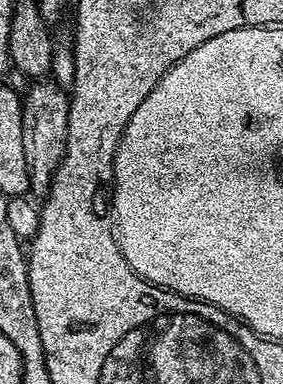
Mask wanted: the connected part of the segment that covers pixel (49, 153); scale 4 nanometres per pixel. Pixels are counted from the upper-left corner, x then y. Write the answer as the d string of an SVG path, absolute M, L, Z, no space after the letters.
M38 79L33 82L30 90L25 90L22 103L24 115L24 155L28 158L30 168L29 192L35 193L38 199L45 198L50 191L50 184L54 178L54 172L60 167L60 163L66 154L66 140L68 139L68 111L70 110L70 93L59 82L53 79Z

